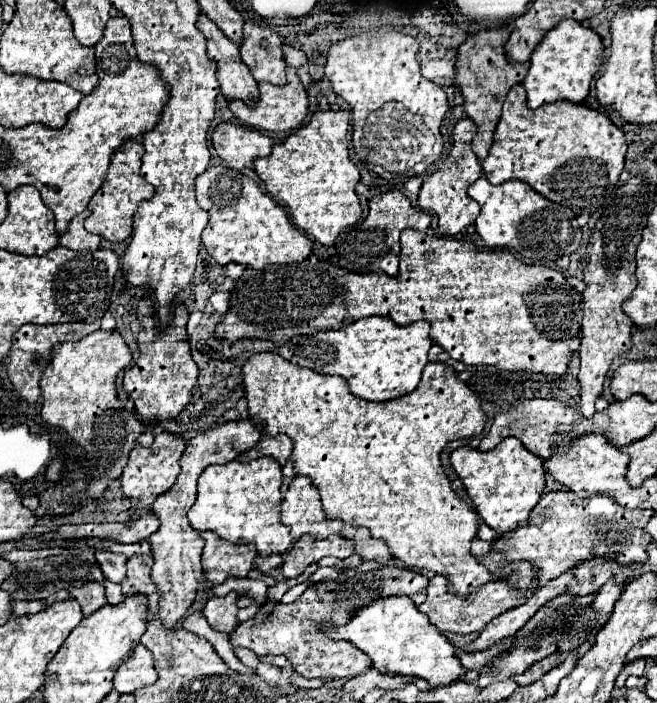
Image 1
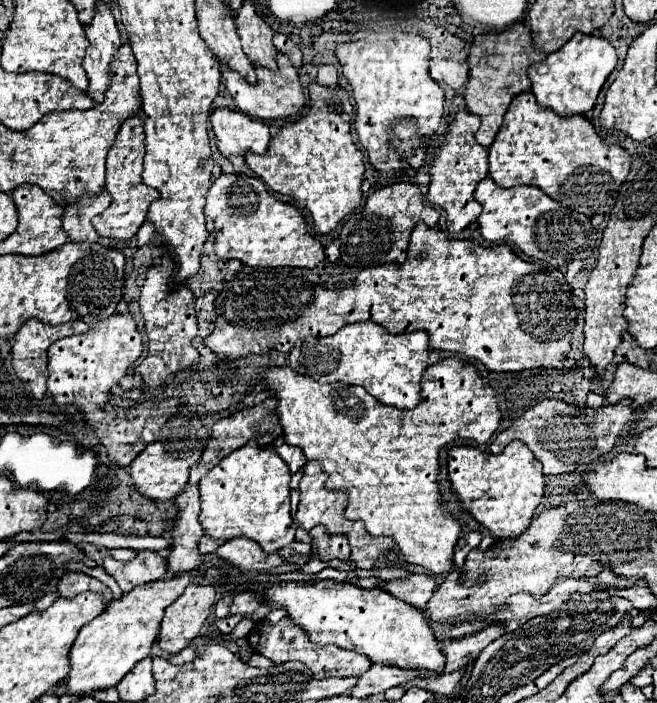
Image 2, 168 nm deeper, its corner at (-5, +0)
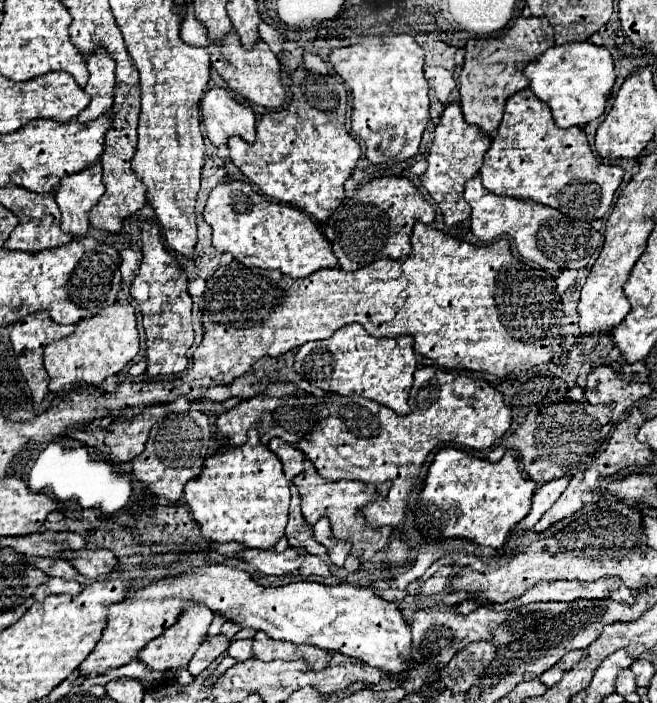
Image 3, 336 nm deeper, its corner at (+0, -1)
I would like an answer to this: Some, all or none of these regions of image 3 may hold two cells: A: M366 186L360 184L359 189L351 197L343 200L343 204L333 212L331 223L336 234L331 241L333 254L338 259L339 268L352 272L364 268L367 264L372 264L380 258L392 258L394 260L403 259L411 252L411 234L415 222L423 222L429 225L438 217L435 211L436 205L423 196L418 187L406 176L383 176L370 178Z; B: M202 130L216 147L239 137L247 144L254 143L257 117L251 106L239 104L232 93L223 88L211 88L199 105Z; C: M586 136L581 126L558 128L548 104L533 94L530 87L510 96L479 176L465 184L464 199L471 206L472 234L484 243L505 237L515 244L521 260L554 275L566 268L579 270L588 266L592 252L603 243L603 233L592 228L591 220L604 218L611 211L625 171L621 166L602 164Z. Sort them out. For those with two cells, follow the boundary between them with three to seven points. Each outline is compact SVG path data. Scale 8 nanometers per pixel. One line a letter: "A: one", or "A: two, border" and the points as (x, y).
A: one
B: one
C: two, border (479, 176), (481, 183), (493, 193), (532, 199), (555, 207), (574, 218), (590, 222)

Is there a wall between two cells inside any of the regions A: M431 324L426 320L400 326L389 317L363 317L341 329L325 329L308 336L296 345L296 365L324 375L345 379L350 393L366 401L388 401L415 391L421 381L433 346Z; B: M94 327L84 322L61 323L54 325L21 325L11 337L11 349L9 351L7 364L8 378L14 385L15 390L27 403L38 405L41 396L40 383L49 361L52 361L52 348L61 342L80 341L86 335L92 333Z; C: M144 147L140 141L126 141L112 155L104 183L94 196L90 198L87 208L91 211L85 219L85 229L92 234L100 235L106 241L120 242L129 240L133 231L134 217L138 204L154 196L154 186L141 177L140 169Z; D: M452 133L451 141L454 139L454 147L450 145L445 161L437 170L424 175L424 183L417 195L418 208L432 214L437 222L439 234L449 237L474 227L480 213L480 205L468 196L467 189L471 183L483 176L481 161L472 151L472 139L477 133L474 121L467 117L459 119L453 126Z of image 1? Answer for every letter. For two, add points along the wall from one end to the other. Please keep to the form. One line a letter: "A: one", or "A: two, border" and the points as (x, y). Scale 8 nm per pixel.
A: one
B: one
C: one
D: one

